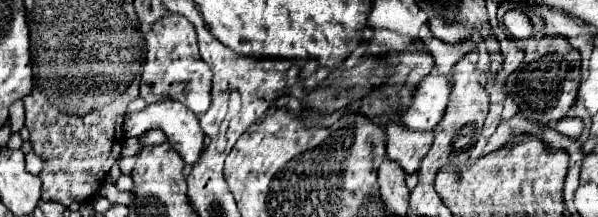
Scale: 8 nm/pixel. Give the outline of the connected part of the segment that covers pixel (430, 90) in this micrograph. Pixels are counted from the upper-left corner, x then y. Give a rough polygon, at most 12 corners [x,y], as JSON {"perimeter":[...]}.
{"perimeter":[[428,74],[416,86],[406,126],[432,130],[446,110],[448,76]]}

